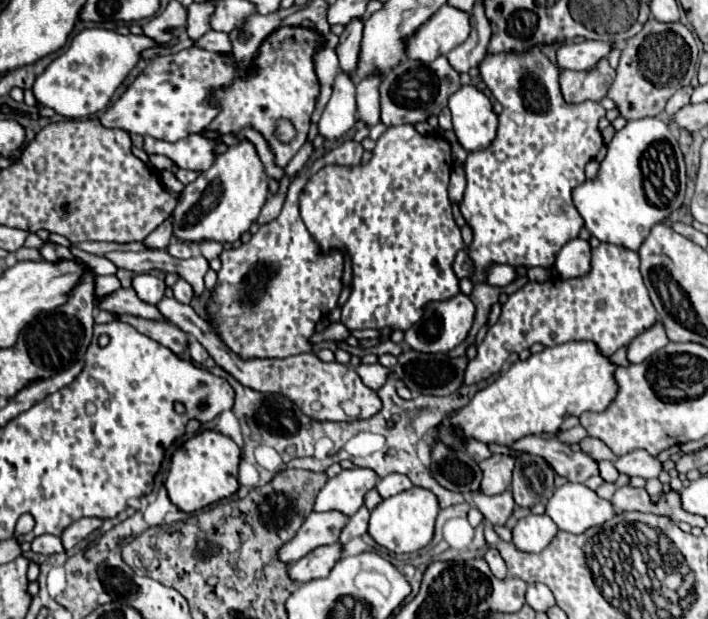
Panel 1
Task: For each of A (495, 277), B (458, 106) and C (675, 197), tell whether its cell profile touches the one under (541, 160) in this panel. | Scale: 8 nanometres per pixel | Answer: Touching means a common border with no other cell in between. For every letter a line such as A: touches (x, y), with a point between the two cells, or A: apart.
A: touches (498, 264)
B: touches (490, 141)
C: touches (574, 203)

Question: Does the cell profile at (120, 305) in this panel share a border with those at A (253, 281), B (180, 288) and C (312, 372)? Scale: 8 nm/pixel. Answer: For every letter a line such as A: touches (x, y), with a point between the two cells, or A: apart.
A: apart
B: apart
C: touches (161, 312)

